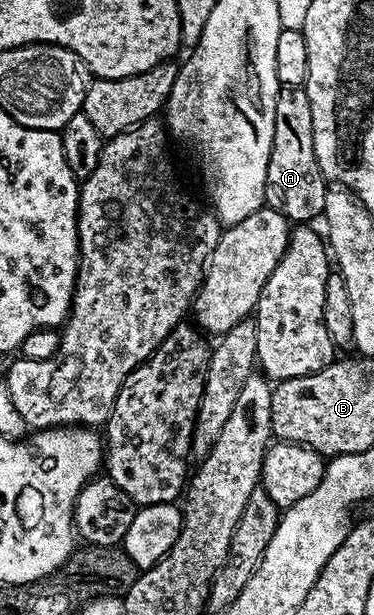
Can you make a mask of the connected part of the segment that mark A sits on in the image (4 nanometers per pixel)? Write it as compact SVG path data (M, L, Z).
M279 86L276 97L276 121L272 133L272 153L268 157L268 177L266 178L265 206L276 209L294 225L306 225L323 214L326 209L326 193L328 180L322 176L320 165L316 161L314 148L314 134L312 133L312 105L308 101L305 86L284 87Z

